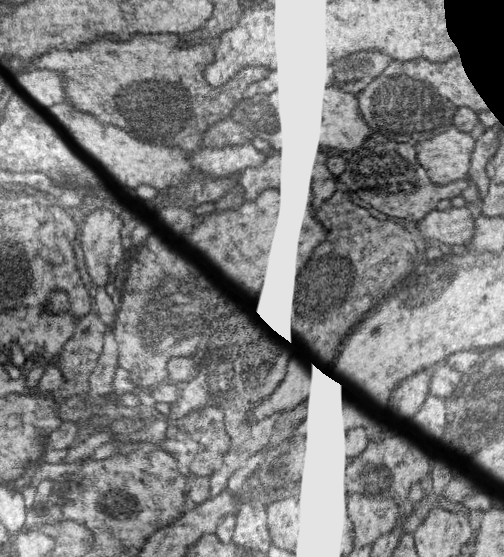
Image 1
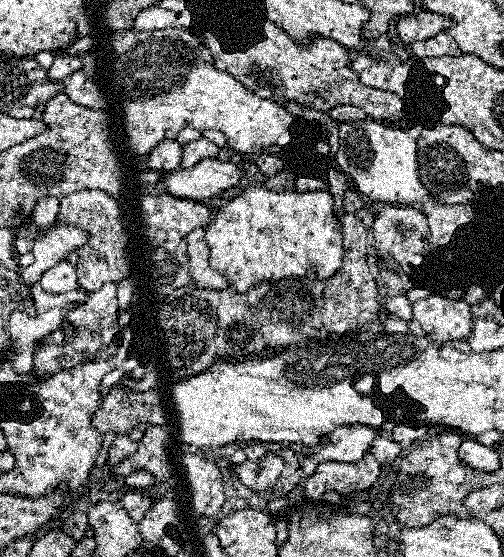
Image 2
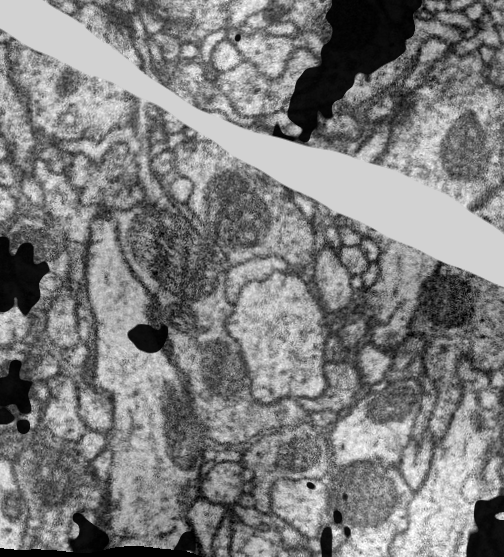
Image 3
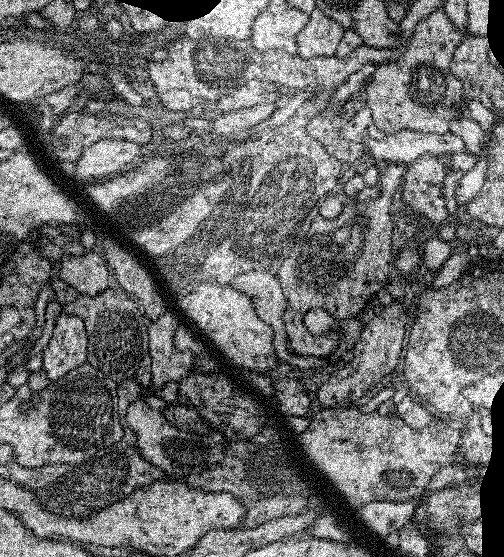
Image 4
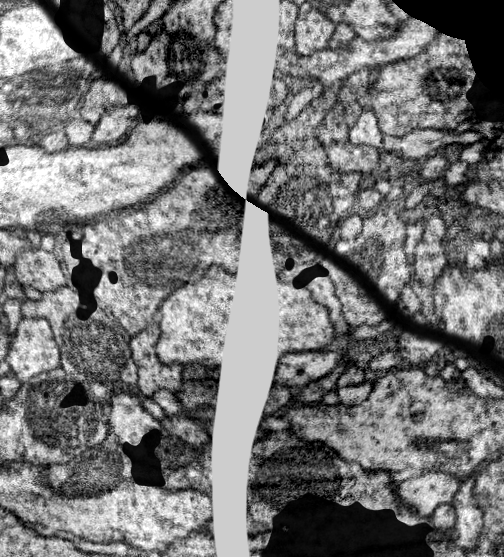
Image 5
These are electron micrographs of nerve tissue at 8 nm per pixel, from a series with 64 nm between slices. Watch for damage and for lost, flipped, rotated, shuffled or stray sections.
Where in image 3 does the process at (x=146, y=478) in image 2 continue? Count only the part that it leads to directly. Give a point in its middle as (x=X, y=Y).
(x=31, y=186)

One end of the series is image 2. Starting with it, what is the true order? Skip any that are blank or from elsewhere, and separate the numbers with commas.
2, 3, 1, 5, 4

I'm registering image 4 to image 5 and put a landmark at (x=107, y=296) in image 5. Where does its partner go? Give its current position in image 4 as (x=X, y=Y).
(x=140, y=288)

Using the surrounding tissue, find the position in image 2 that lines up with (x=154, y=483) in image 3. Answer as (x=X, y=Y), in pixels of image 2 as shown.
(x=438, y=383)

